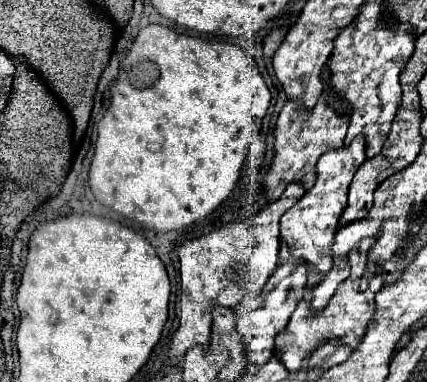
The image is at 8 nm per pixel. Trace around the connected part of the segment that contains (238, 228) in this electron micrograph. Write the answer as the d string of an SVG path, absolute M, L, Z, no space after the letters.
M290 184L284 194L270 202L266 208L262 208L256 216L240 222L232 222L222 226L220 230L214 230L206 236L200 236L196 240L188 240L178 248L178 258L180 258L180 326L172 338L170 346L170 358L168 364L176 364L176 356L184 354L188 348L202 344L204 348L210 342L210 326L212 326L212 308L214 306L226 306L234 308L244 296L256 298L262 290L262 286L268 282L272 272L276 270L278 264L278 250L280 250L280 218L282 214L292 208L298 198L302 198L304 186L302 184Z

